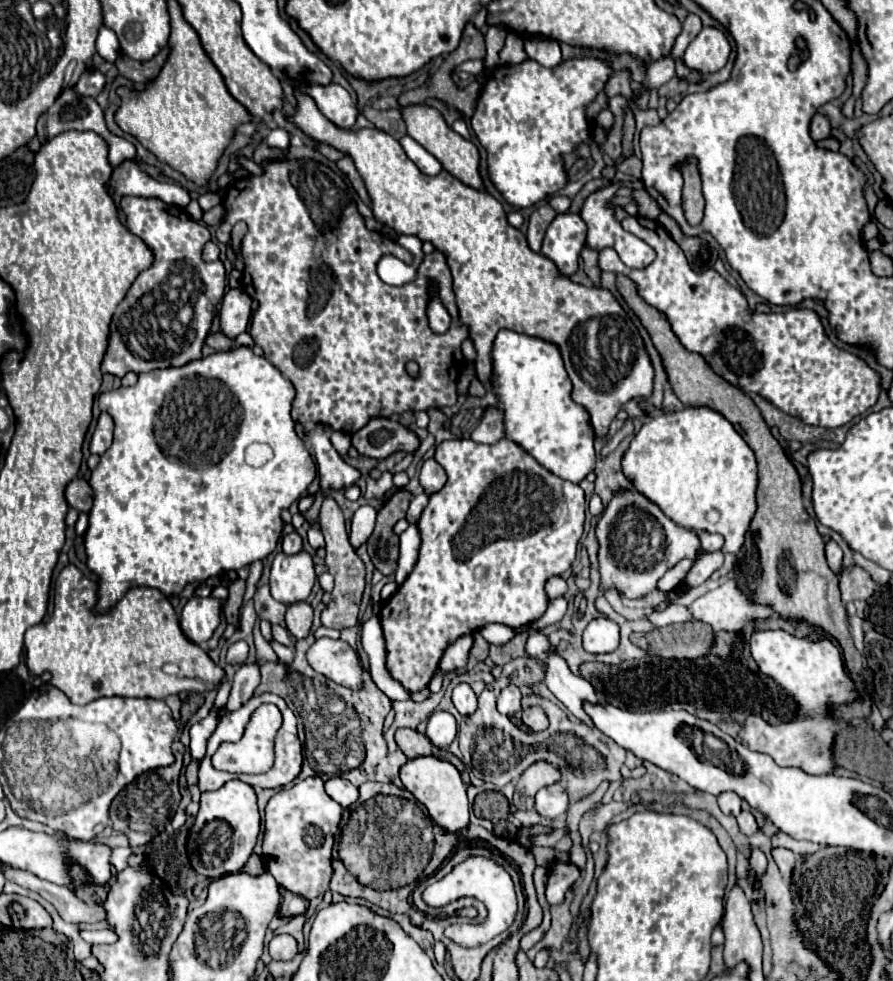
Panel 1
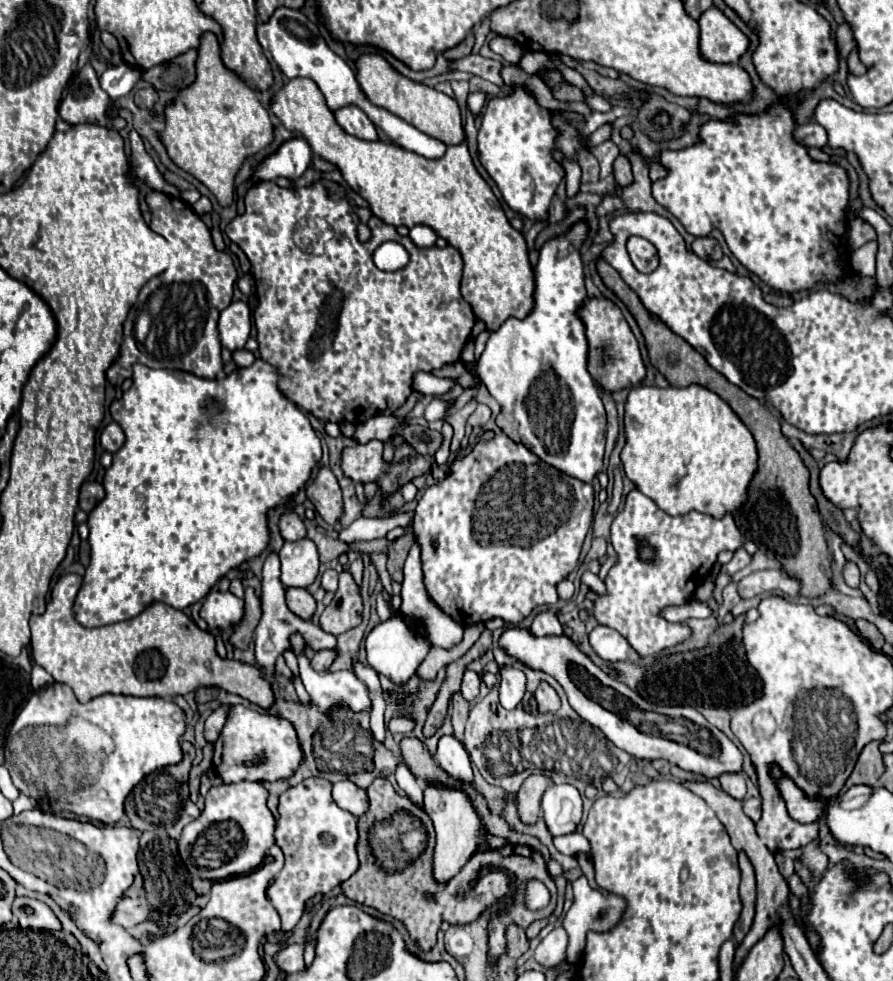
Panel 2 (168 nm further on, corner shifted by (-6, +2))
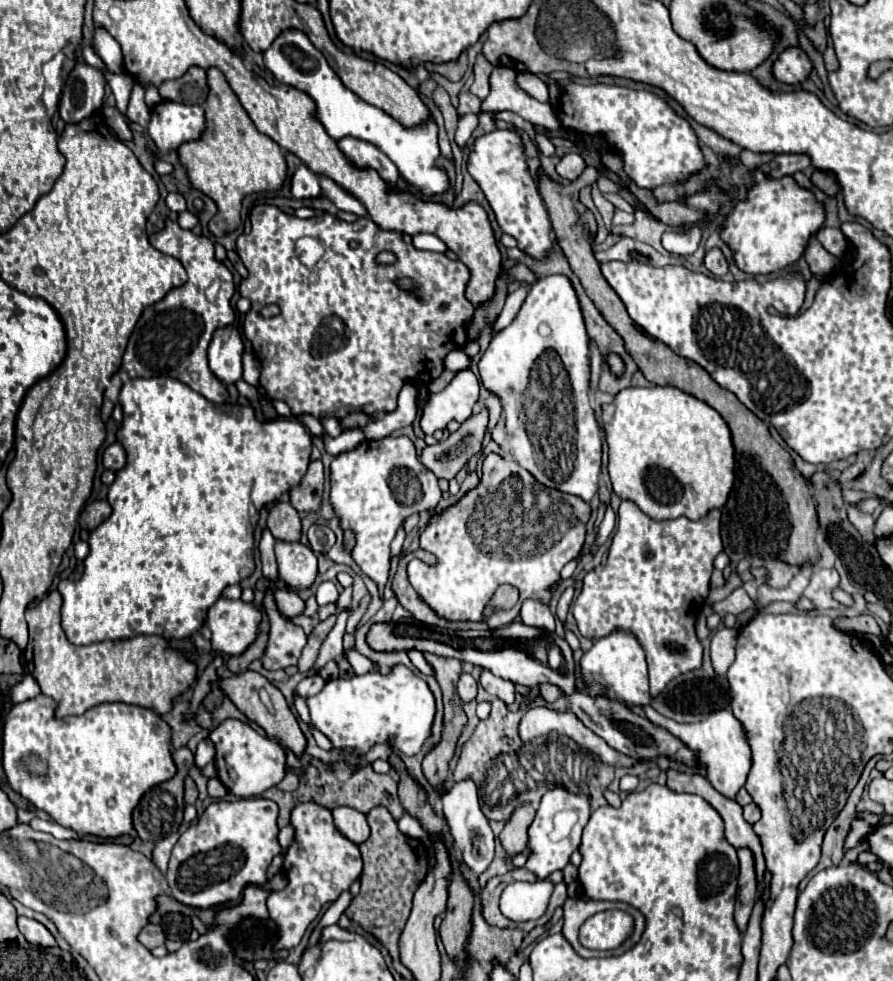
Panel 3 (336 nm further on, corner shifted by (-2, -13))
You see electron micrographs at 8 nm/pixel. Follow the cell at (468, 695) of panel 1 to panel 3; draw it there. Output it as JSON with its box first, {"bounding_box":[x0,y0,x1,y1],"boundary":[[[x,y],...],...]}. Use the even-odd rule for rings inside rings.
{"bounding_box":[458,673,478,701],"boundary":[[[462,673],[460,681],[458,681],[458,695],[460,695],[460,699],[462,699],[462,701],[472,701],[472,699],[476,699],[476,685],[478,685],[478,683],[474,681],[472,675]]]}

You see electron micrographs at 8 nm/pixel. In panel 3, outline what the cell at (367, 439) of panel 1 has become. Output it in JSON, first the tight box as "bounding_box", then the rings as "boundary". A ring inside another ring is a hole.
{"bounding_box":[420,411,488,479],"boundary":[[[482,411],[472,415],[454,431],[446,441],[436,445],[426,445],[422,449],[420,461],[436,477],[452,479],[464,467],[464,463],[482,449],[482,439],[488,425],[488,413]]]}

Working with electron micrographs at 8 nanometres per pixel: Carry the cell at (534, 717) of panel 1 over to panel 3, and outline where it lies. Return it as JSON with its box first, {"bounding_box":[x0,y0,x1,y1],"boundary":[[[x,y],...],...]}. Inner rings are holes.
{"bounding_box":[540,683,560,703],"boundary":[[[544,683],[544,685],[540,685],[540,697],[546,703],[554,703],[560,697],[560,689],[558,687],[552,687],[550,683]]]}

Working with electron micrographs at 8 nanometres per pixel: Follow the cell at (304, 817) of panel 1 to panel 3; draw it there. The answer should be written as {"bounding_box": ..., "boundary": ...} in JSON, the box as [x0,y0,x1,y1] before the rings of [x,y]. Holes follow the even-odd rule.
{"bounding_box":[268,801,362,949],"boundary":[[[312,801],[298,803],[290,813],[290,825],[294,827],[294,841],[284,853],[284,873],[288,885],[282,891],[272,891],[268,897],[270,919],[278,925],[274,949],[296,947],[322,905],[334,903],[362,873],[358,845],[336,829],[332,813],[324,805]]]}

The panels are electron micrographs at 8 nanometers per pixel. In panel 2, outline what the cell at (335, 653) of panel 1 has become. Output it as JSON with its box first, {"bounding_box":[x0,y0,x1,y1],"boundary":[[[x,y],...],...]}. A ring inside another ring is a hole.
{"bounding_box":[312,650,334,672],"boundary":[[[322,650],[322,652],[316,652],[316,656],[312,658],[312,668],[316,672],[324,672],[330,668],[330,664],[334,662],[334,650]]]}

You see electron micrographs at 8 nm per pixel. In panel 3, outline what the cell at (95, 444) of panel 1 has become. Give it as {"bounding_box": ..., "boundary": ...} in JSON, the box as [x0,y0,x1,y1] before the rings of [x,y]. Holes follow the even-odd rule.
{"bounding_box":[102,443,126,471],"boundary":[[[112,443],[110,447],[104,449],[104,455],[102,455],[102,465],[110,471],[118,471],[122,469],[126,463],[126,451],[120,443]]]}

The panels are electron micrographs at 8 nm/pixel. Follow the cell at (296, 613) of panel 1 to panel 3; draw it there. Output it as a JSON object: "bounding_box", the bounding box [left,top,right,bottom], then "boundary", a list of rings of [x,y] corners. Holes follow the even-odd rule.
{"bounding_box":[274,589,304,619],"boundary":[[[278,589],[274,593],[274,599],[276,599],[276,607],[278,611],[288,617],[288,619],[294,619],[298,615],[304,613],[304,601],[298,597],[298,593],[294,591],[288,591],[288,589]]]}

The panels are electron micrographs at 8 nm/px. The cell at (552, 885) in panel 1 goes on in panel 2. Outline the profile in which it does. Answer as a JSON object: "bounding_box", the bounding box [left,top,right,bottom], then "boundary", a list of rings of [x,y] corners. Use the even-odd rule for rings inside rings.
{"bounding_box":[562,876,626,964],"boundary":[[[584,876],[578,878],[576,882],[572,882],[572,888],[574,888],[574,902],[572,902],[570,910],[565,914],[562,921],[562,926],[566,930],[569,940],[566,951],[566,961],[569,964],[576,963],[583,954],[588,931],[608,932],[616,924],[620,924],[620,920],[626,912],[626,900],[624,898],[611,893],[604,896],[601,891],[590,888],[588,880]]]}

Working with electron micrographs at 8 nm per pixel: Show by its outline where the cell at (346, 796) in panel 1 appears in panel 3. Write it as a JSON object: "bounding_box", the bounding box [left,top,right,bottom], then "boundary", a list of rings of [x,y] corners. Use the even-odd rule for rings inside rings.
{"bounding_box":[332,807,370,845],"boundary":[[[336,807],[332,811],[334,815],[334,823],[336,823],[336,829],[348,837],[352,843],[360,845],[364,839],[368,839],[370,835],[370,829],[368,829],[368,823],[366,823],[366,815],[352,809],[352,807]]]}

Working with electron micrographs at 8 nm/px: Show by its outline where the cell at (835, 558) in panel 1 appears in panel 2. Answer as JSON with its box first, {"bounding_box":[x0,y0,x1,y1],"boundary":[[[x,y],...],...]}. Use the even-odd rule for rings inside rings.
{"bounding_box":[844,562,860,588],"boundary":[[[846,562],[846,566],[844,566],[844,580],[846,580],[846,584],[850,588],[858,588],[858,584],[860,584],[860,572],[858,572],[856,564]]]}

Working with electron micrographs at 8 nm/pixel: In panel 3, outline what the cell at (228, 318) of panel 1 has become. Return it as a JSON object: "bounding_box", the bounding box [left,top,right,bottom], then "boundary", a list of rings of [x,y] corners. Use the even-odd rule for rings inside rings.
{"bounding_box":[208,325,244,383],"boundary":[[[234,325],[216,329],[208,347],[210,371],[222,383],[236,383],[242,377],[242,351],[244,343]]]}

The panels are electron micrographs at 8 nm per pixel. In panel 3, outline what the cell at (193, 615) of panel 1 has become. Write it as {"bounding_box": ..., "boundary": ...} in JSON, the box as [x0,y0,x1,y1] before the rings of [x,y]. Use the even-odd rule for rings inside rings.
{"bounding_box":[206,599,260,655],"boundary":[[[218,599],[206,617],[206,627],[212,633],[212,649],[226,655],[240,655],[252,639],[256,639],[260,611],[252,603]]]}

